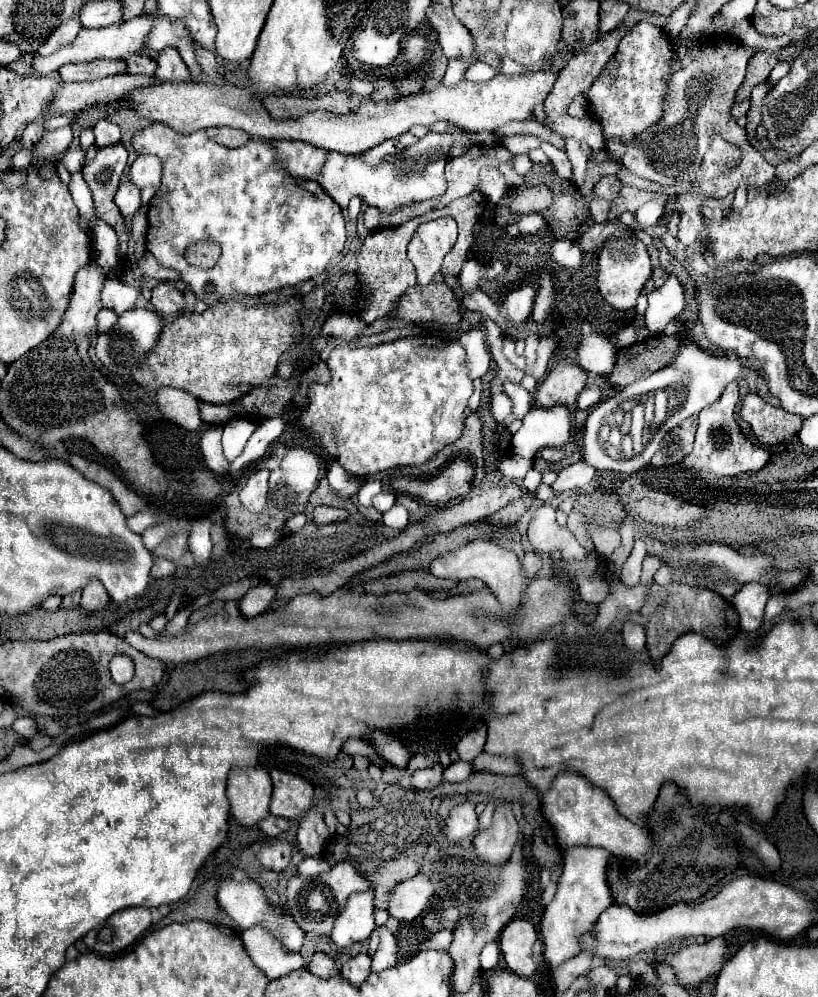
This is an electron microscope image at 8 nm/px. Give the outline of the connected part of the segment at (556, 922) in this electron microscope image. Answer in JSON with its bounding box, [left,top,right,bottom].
[540,848,614,968]

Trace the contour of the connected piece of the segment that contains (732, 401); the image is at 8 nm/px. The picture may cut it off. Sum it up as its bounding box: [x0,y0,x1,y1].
[682,382,770,476]

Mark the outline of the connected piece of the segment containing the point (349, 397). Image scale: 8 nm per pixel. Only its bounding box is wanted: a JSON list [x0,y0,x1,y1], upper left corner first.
[300,336,473,476]

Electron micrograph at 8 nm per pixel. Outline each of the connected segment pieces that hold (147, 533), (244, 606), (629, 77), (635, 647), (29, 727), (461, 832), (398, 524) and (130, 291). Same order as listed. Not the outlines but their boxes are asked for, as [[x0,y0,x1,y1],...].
[[142,526,166,550],[240,586,274,618],[584,22,674,144],[622,622,646,654],[12,717,38,739],[446,800,478,840],[382,504,408,530],[102,278,138,314]]

